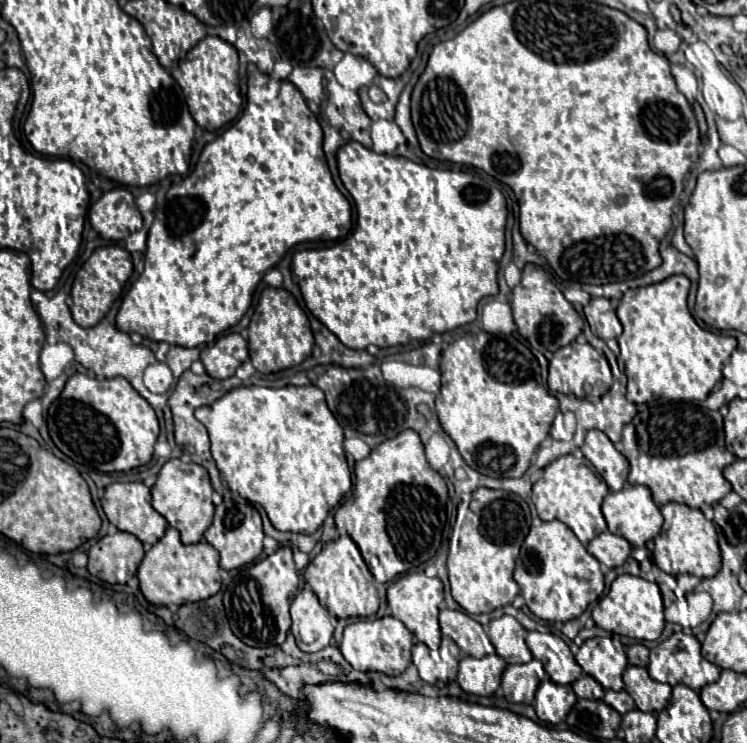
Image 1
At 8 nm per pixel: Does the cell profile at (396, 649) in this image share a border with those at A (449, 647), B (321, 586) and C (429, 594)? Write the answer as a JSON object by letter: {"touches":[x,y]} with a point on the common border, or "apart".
{"A":{"touches":[411,652]},"B":{"touches":[366,618]},"C":{"touches":[404,625]}}

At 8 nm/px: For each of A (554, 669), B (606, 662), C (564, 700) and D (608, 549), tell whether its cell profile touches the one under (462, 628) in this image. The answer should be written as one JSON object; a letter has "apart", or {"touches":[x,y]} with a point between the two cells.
{"A":"apart","B":"apart","C":"apart","D":"apart"}

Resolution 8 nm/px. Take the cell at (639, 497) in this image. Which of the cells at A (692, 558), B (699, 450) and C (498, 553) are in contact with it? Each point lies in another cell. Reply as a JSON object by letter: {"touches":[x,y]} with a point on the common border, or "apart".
{"A":{"touches":[663,520]},"B":{"touches":[648,488]},"C":"apart"}

